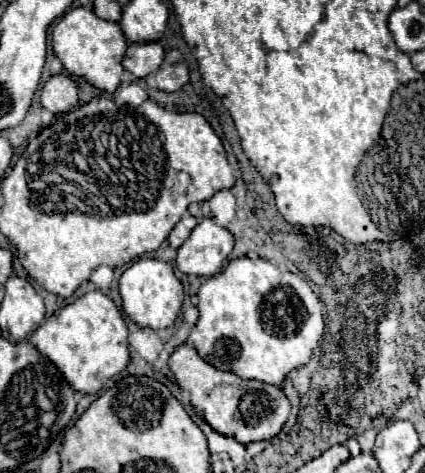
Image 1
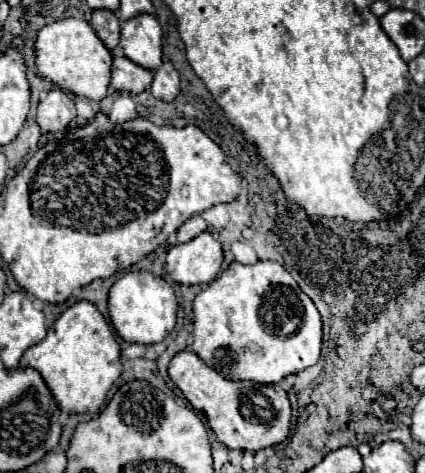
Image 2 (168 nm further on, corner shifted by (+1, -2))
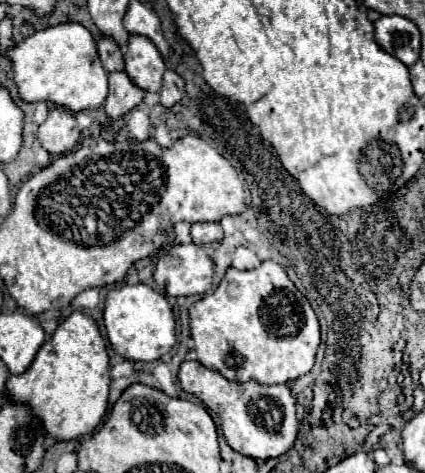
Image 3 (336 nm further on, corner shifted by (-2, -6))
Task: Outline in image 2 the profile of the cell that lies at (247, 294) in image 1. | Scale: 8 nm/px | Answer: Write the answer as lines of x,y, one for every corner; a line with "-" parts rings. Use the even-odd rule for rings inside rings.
260,260
252,266
232,262
194,298
192,308
192,352
228,380
276,384
288,374
298,374
314,366
320,358
320,314
278,262

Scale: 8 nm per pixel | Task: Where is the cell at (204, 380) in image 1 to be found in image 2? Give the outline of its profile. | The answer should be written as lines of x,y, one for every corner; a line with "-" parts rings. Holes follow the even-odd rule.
178,352
168,368
172,382
182,390
194,410
200,410
216,438
232,450
262,450
276,446
290,434
290,400
278,384
234,382
208,368
194,352

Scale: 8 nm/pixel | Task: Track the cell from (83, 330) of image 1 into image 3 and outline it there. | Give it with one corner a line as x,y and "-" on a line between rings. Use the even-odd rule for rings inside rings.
73,312
59,324
53,336
39,348
31,366
19,376
9,376
5,384
15,402
27,402
39,414
47,434
55,440
71,440
93,432
107,412
109,386
107,344
97,322
83,312

